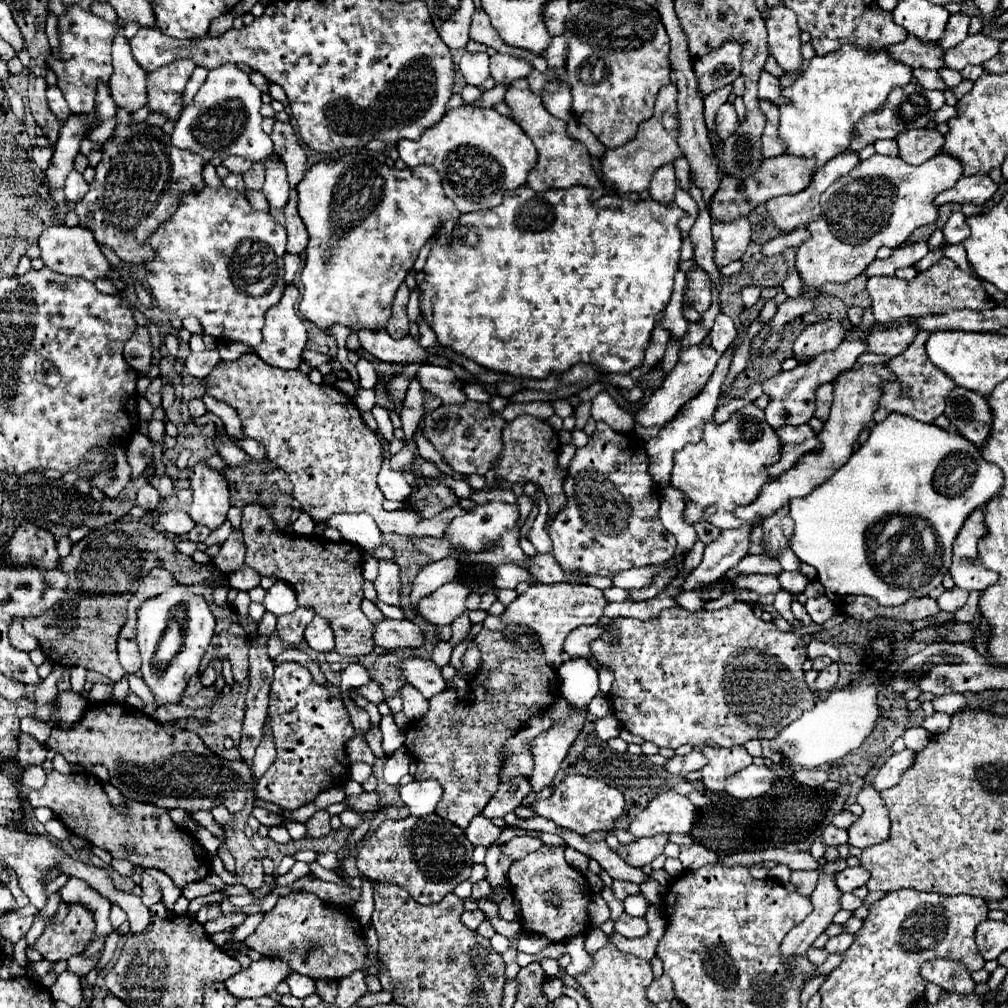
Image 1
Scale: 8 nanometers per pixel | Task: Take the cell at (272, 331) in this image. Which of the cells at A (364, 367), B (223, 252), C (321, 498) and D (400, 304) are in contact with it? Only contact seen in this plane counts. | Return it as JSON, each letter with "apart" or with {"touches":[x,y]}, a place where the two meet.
{"A":"apart","B":{"touches":[265,315]},"C":{"touches":[270,364]},"D":"apart"}

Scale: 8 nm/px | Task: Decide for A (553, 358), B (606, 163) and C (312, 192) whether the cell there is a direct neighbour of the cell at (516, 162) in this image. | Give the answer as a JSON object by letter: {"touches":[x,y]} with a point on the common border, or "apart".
{"A":{"touches":[495,205]},"B":"apart","C":{"touches":[441,184]}}

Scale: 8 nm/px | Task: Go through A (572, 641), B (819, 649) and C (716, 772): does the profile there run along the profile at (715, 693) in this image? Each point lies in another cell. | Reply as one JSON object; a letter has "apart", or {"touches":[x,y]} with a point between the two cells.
{"A":{"touches":[598,637]},"B":{"touches":[806,654]},"C":{"touches":[729,746]}}

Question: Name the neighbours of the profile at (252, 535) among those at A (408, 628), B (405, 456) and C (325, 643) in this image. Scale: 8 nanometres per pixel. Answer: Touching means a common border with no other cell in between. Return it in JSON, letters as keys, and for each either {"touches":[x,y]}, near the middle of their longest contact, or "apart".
{"A":{"touches":[373,636]},"B":"apart","C":{"touches":[329,626]}}

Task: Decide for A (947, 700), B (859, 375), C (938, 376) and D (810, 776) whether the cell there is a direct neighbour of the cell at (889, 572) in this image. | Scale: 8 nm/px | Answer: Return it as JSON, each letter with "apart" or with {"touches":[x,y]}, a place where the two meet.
{"A":"apart","B":{"touches":[821,483]},"C":{"touches":[905,414]},"D":"apart"}

